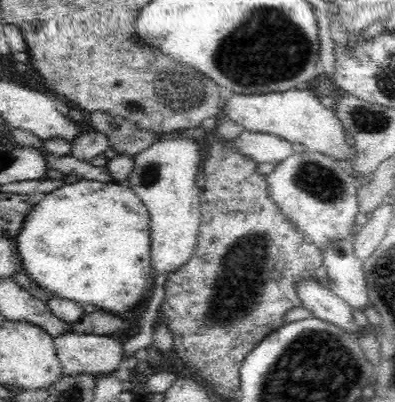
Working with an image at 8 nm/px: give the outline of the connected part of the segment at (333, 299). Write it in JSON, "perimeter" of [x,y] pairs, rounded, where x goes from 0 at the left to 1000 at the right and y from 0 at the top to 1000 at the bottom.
{"perimeter":[[[803,692],[762,694],[749,709],[765,764],[785,771],[792,789],[835,801],[909,836],[906,823],[914,813],[904,811],[894,796],[896,771],[835,716],[815,711]]]}

